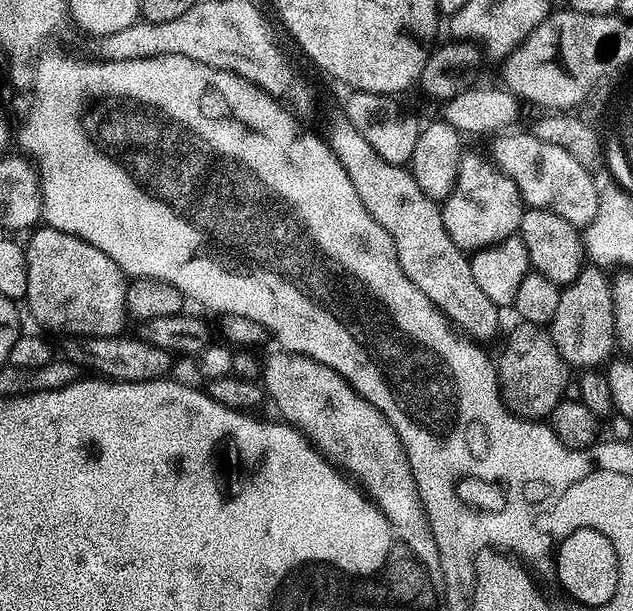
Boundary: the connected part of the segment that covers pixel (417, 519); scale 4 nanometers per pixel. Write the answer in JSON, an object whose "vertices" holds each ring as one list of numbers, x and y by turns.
{"vertices":[[277,352,272,354,266,363,264,361,260,374,265,396,269,400,271,397,275,407,278,408,277,416,285,424,293,425,300,430,331,465,361,486,366,496,374,502,375,507,388,518,394,528,394,536,410,541,414,544,414,549,419,550,418,556,422,556,428,566,428,575,435,590,445,590,446,584,440,567,440,547,436,547,436,535,432,535,432,527,422,506,416,479,412,479,412,467,408,463,404,443,400,443,400,435,396,435,392,423,388,423,386,416,376,407,372,407,372,403,368,403,368,399,360,396,340,374,332,371,332,367,324,367,324,363,316,363,316,359,299,353]]}

